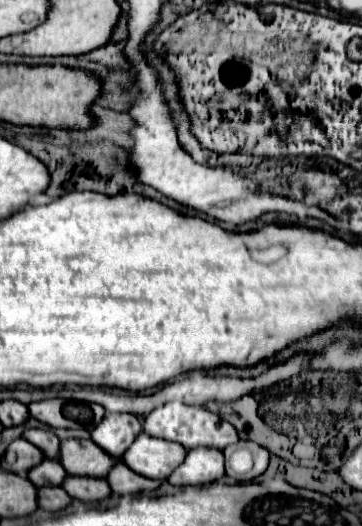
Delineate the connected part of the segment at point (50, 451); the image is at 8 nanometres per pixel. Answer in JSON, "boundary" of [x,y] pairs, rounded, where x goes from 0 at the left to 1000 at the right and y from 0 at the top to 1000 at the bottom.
{"boundary":[[[77,814],[66,817],[66,833],[77,840],[88,840],[94,848],[105,848],[127,871],[160,871],[160,829],[144,817],[122,817],[122,814]]]}

